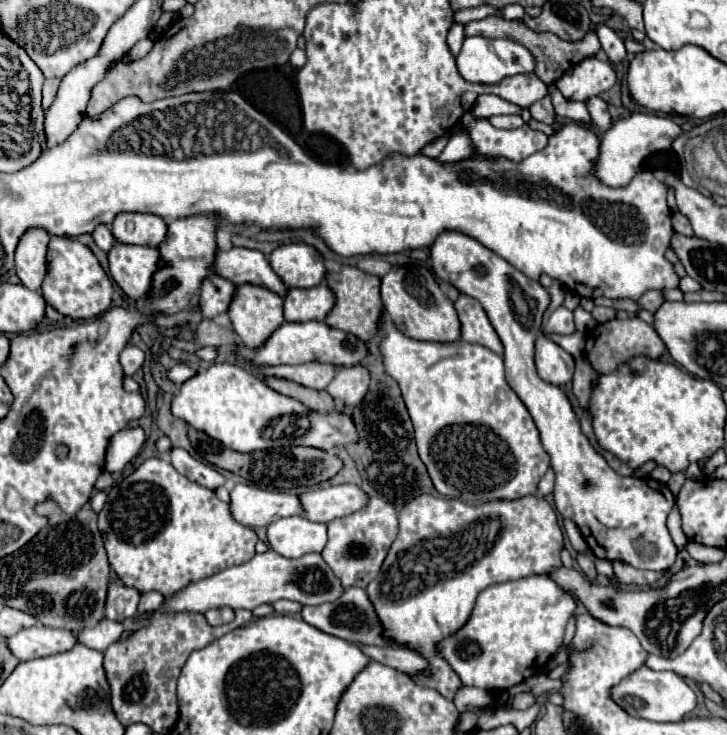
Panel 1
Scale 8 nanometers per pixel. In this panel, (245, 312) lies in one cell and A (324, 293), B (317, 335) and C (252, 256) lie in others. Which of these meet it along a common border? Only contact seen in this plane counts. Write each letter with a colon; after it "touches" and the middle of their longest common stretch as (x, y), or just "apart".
A: touches (283, 310)
B: touches (264, 342)
C: touches (262, 287)

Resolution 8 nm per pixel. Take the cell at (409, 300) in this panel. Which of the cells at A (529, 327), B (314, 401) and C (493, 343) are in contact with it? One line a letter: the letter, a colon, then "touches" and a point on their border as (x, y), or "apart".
A: touches (435, 277)
B: apart
C: touches (460, 328)

